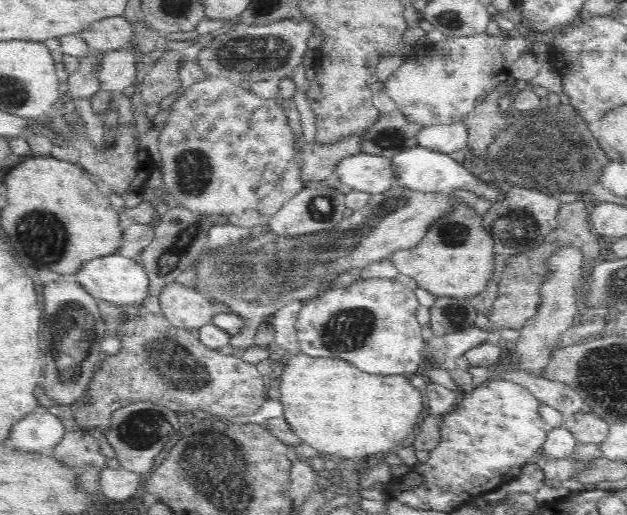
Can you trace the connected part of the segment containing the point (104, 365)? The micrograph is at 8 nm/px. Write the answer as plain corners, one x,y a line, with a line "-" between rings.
148,311
138,313
137,316
131,318
131,320
127,320
127,322
121,323
114,333
119,338
119,340
121,340
121,348
117,354
103,357
102,362
97,367
95,376
93,376
93,380
91,380
89,390
83,394
82,400
75,402
75,404
71,404
75,420
80,428
86,430
91,428
104,429
104,427
108,426
108,424
111,422
111,415
116,410
119,410
120,408
123,408
132,402
139,401
153,402
156,405
164,406
165,408
168,408
169,410
172,410
178,414
192,412
193,410
204,410
205,412
211,414
212,418
231,418
232,416
243,416
257,412
259,407
266,401
265,396
267,395
267,393
265,393
265,384
263,383
264,377
258,372
258,368
255,365
242,361
238,354
223,355
219,353
219,349
211,350
210,348
205,348
205,346
203,346
203,344
201,344
201,342
199,342
199,340
197,340
197,338
195,338
191,332
196,331
175,327
165,318
165,315
162,313
151,313

